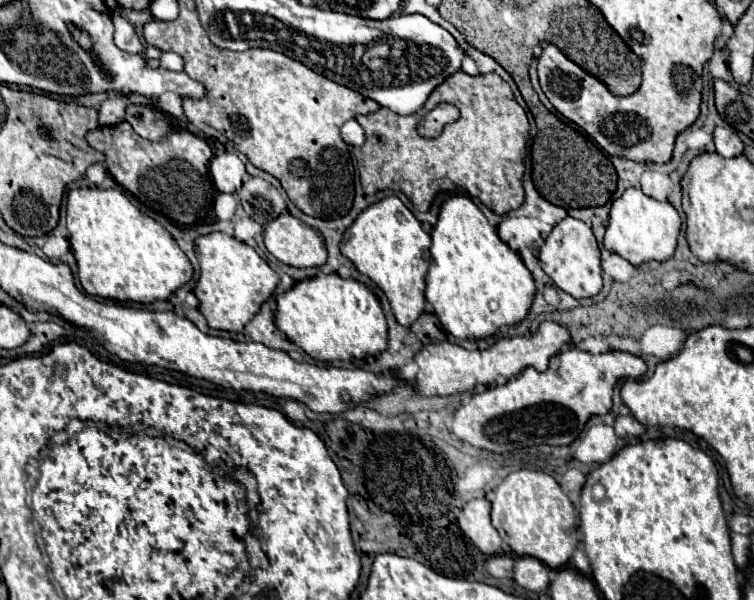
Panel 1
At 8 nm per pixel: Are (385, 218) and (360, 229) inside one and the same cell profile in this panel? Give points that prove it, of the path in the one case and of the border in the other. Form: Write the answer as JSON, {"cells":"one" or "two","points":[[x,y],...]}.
{"cells":"one","points":[[376,211],[360,228]]}

